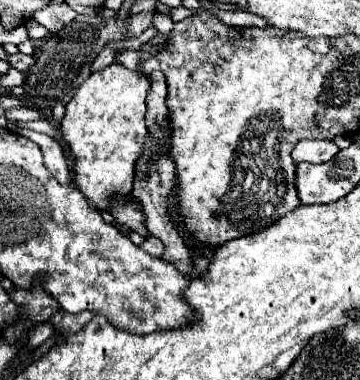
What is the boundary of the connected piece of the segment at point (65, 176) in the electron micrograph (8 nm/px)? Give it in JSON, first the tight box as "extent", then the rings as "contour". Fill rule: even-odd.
{"extent":[20,129,72,185],"contour":[[[22,129],[20,135],[32,139],[34,143],[40,145],[42,153],[44,153],[44,165],[50,169],[50,173],[58,179],[58,183],[62,185],[72,185],[72,171],[66,163],[66,157],[64,157],[64,151],[60,147],[60,143],[44,133],[36,133],[36,131],[30,131],[30,129]]]}

